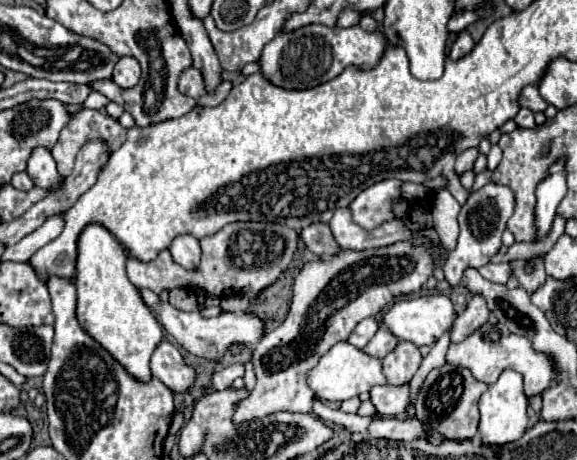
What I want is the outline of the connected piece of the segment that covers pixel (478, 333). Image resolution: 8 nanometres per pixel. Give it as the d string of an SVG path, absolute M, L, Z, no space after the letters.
M490 321L484 323L480 329L476 329L474 333L470 333L464 341L460 343L450 343L448 353L446 353L446 361L450 365L458 365L458 367L466 367L478 381L482 383L496 383L498 375L504 369L514 369L518 373L524 375L524 387L526 387L526 397L534 395L534 393L542 393L544 389L548 389L550 385L554 385L554 367L550 363L550 357L536 353L530 347L530 341L522 335L514 335L510 333L504 325L492 325Z

